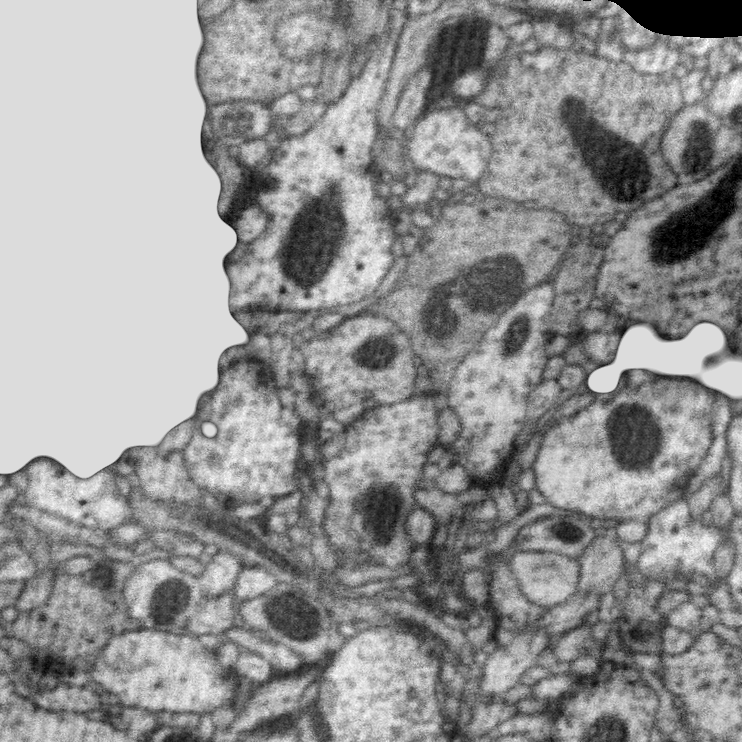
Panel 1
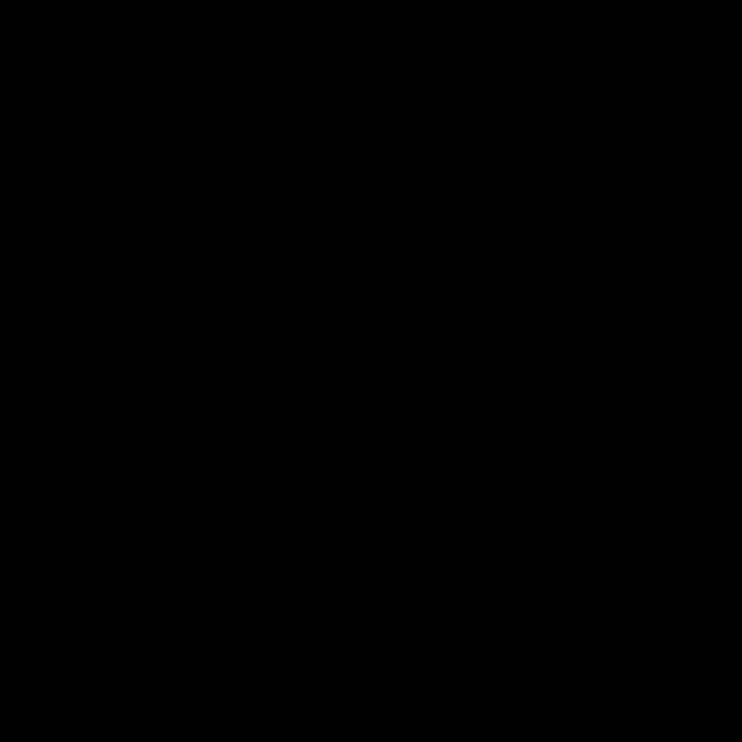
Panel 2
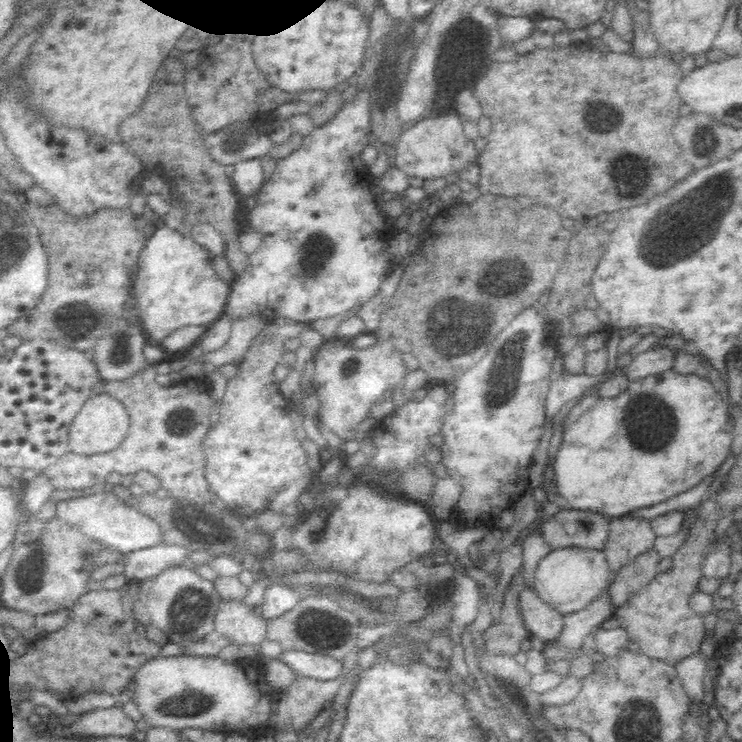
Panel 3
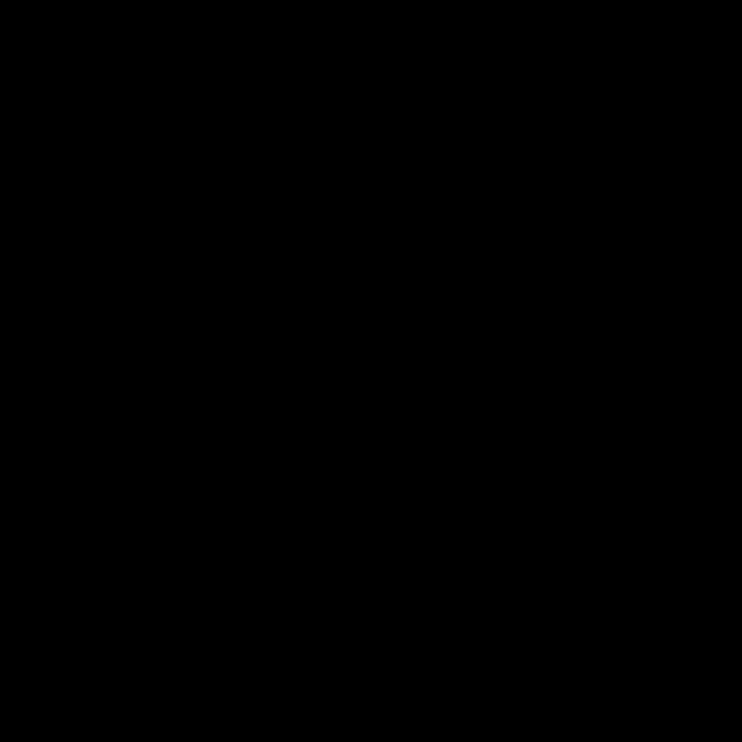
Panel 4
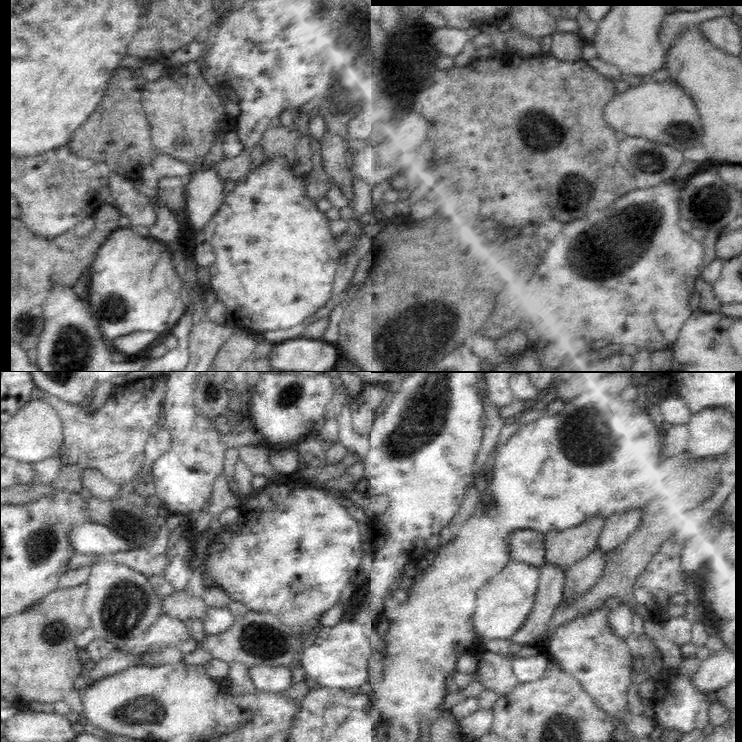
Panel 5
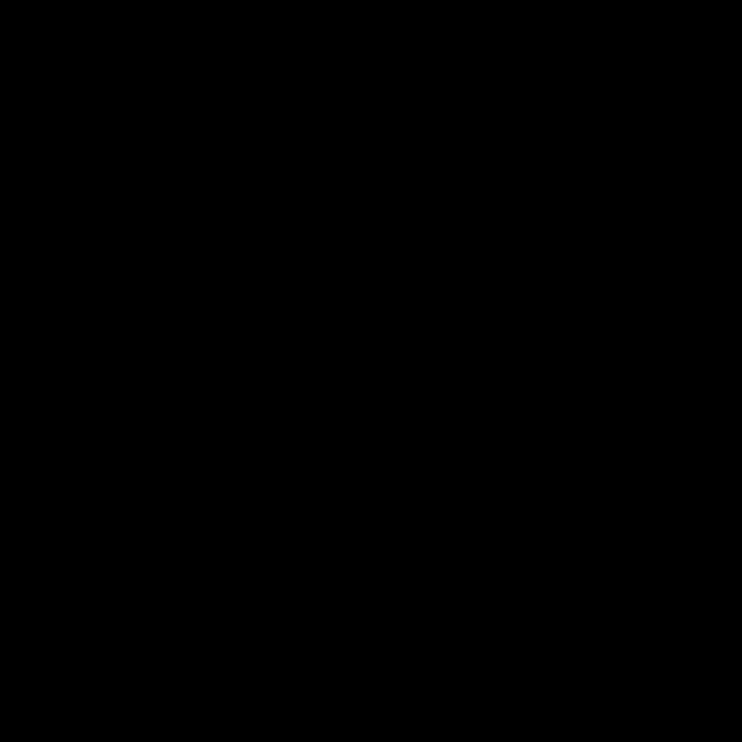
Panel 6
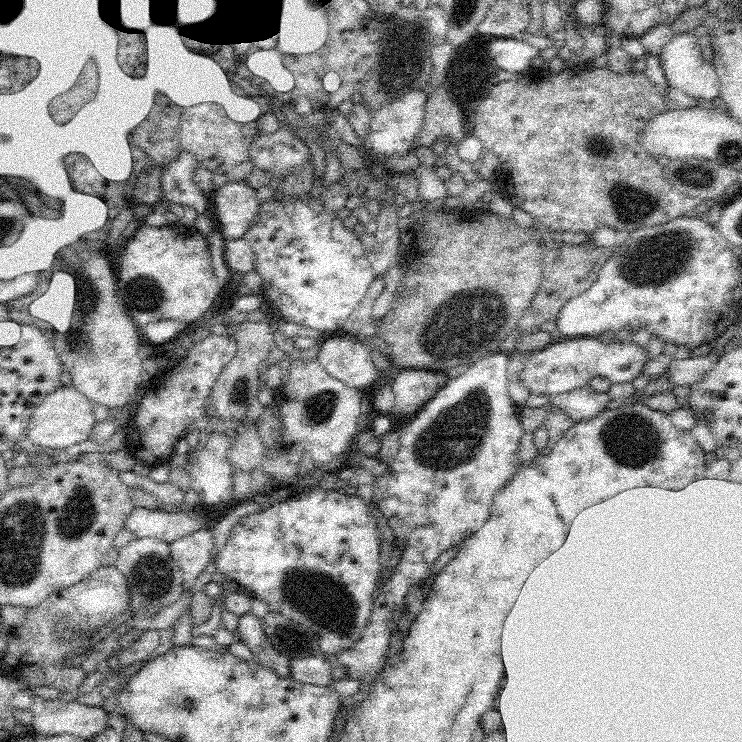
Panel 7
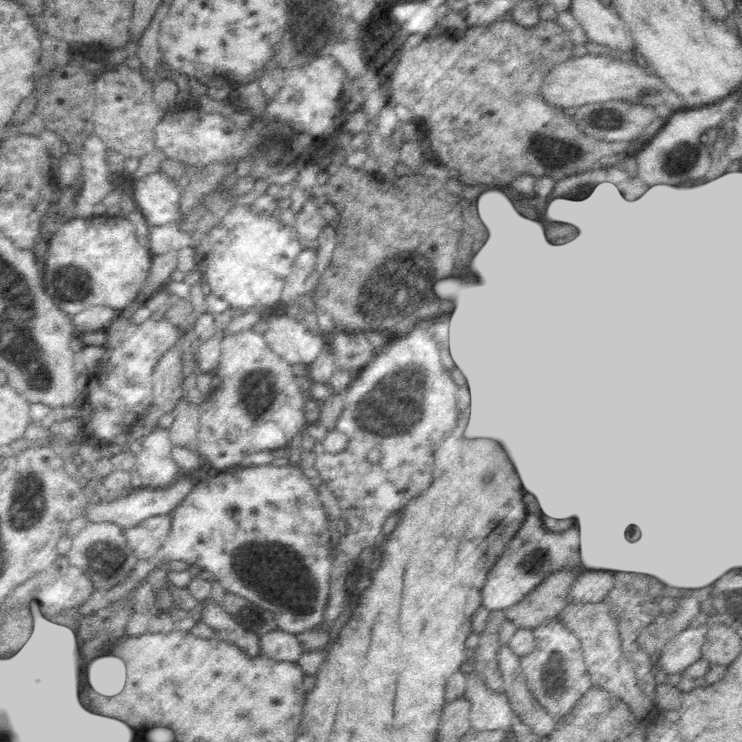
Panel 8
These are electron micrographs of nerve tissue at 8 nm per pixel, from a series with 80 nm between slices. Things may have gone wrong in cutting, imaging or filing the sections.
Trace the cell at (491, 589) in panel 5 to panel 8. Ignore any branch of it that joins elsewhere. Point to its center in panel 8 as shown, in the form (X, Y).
(536, 551)

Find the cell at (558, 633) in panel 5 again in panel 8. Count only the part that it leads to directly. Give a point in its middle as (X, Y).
(599, 633)

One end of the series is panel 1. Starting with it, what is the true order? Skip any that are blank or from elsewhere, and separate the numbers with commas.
1, 3, 5, 7, 8

